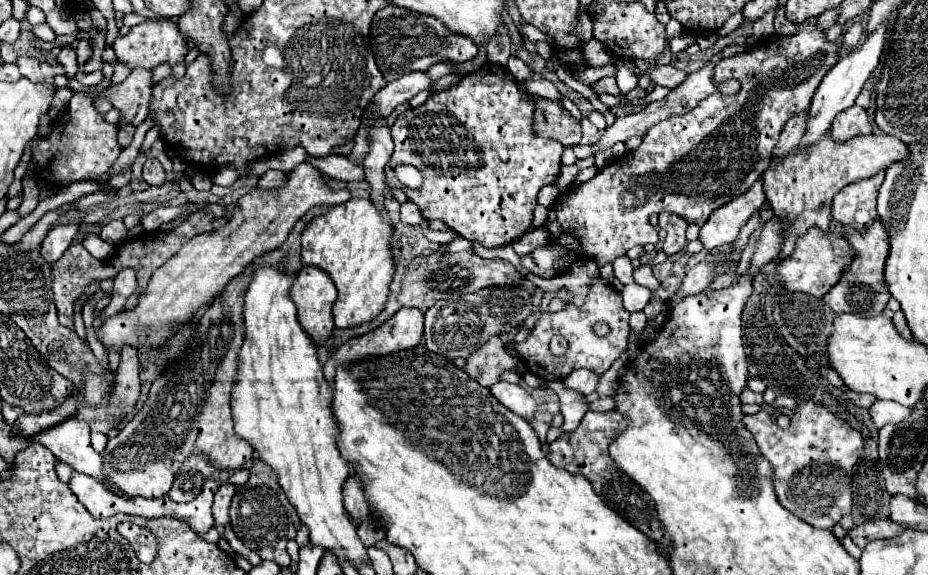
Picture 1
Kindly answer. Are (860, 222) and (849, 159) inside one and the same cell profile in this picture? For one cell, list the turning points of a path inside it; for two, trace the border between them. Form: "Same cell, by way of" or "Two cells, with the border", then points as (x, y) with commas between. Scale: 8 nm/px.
Two cells, with the border (832, 219), (831, 209), (834, 196), (844, 186), (852, 182), (858, 182), (858, 180), (868, 179), (881, 169), (886, 169)

